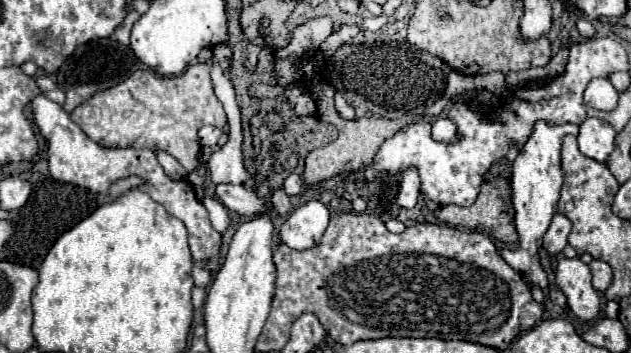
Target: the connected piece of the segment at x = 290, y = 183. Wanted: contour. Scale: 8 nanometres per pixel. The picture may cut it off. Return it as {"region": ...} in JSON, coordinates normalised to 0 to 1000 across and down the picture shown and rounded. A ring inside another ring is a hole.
{"region":[[[461,487],[461,493],[452,504],[452,516],[448,516],[448,538],[452,538],[455,555],[474,550],[474,544],[477,544],[477,527],[480,527],[480,510],[477,510],[477,499],[474,499],[471,487]]]}

